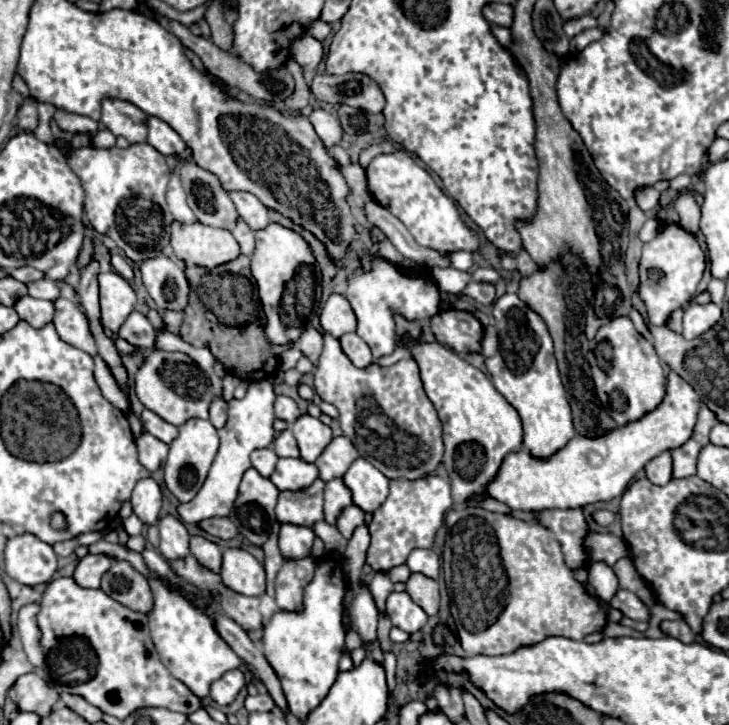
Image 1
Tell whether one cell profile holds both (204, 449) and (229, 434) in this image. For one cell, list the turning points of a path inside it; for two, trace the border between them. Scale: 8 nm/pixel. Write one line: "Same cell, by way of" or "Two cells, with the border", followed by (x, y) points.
Two cells, with the border (180, 503), (191, 501), (202, 488), (204, 481), (206, 481), (208, 471), (214, 462), (214, 457), (216, 457), (220, 446), (217, 430)

